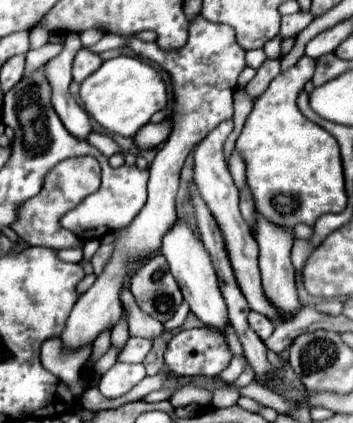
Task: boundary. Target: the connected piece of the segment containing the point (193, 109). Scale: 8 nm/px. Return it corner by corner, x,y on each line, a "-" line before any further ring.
196,16
190,20
190,36
184,48
180,50
164,51
156,42
140,40
134,34
127,36
128,48
142,60
150,60
158,64
168,76
172,84
172,132
164,146
156,152
156,158
150,164
150,178
148,178
148,202
138,212
138,216
132,220
130,226
116,232
114,238
114,252
104,268
104,272
98,276
94,286
84,292
64,328
62,342
68,348
80,348
84,344
92,344
94,338
104,330
112,328
120,314
120,288
124,288
126,280
134,272
134,268
144,262
148,256
156,254
160,250
164,234
172,230
176,224
176,210
174,210
174,198
178,190
178,178
180,168
188,156
188,152
200,144
212,132
222,120
232,118
232,96
236,92
238,76
244,62
244,50
238,46
234,28
226,24
214,24
204,20
202,16

